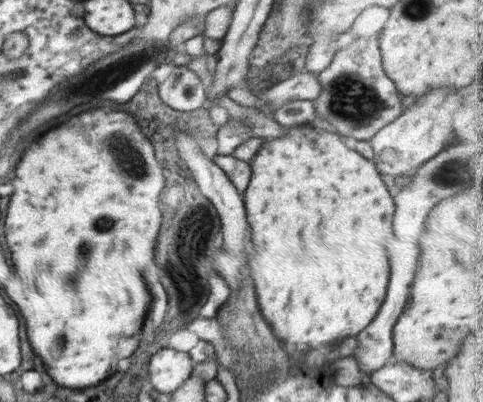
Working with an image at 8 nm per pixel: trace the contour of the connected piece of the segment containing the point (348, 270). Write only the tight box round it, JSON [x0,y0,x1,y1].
[244,124,395,352]

